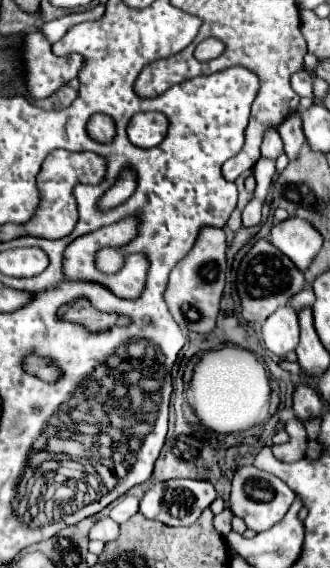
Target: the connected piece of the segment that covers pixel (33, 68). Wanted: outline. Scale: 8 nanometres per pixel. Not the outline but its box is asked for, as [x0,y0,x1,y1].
[24,32,84,98]

